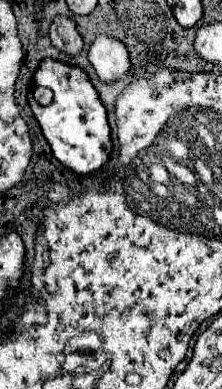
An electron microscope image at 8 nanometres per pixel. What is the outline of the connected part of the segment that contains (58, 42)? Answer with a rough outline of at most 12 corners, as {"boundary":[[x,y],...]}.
{"boundary":[[57,16],[51,24],[51,42],[59,52],[77,56],[83,38],[75,22]]}

